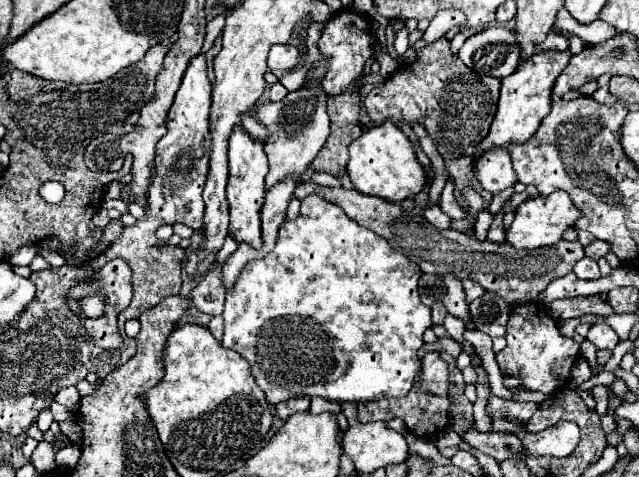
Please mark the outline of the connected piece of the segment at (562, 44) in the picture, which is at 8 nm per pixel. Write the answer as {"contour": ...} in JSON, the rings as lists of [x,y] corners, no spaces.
{"contour":[[[550,31],[542,43],[535,43],[535,45],[539,49],[536,52],[547,50],[565,51],[569,48],[569,41],[562,34],[555,34]]]}

